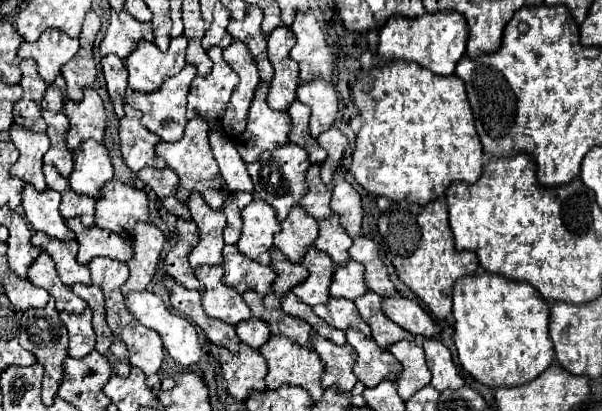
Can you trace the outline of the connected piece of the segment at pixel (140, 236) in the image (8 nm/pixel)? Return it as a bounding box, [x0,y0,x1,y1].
[120,223,164,293]

